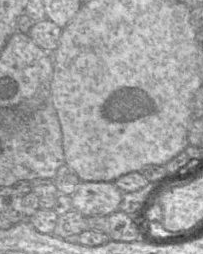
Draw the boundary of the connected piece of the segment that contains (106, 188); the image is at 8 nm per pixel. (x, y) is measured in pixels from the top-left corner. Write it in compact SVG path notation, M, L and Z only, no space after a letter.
M80 182L71 198L73 209L84 217L109 217L120 210L122 195L115 183Z

